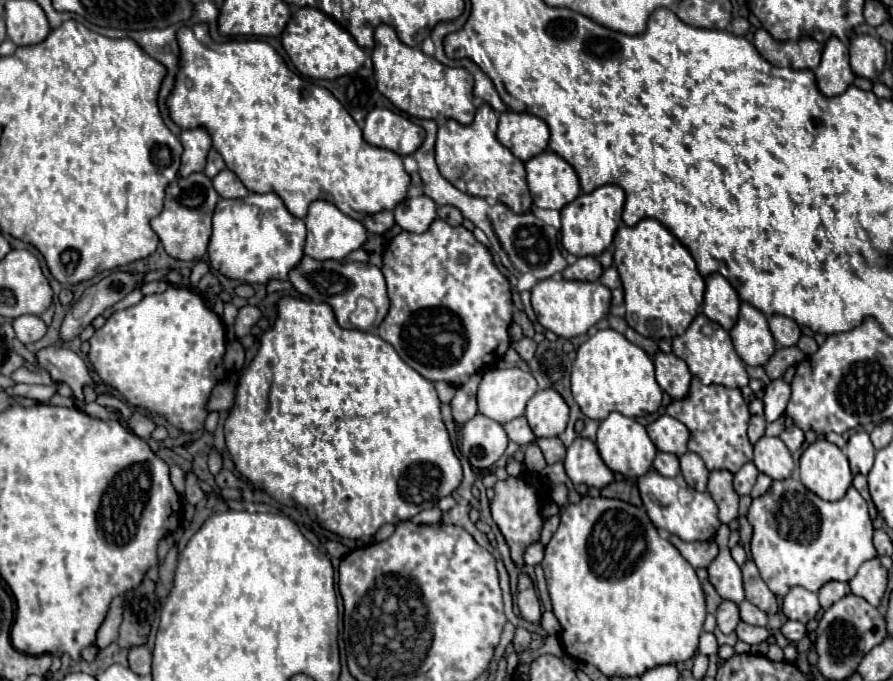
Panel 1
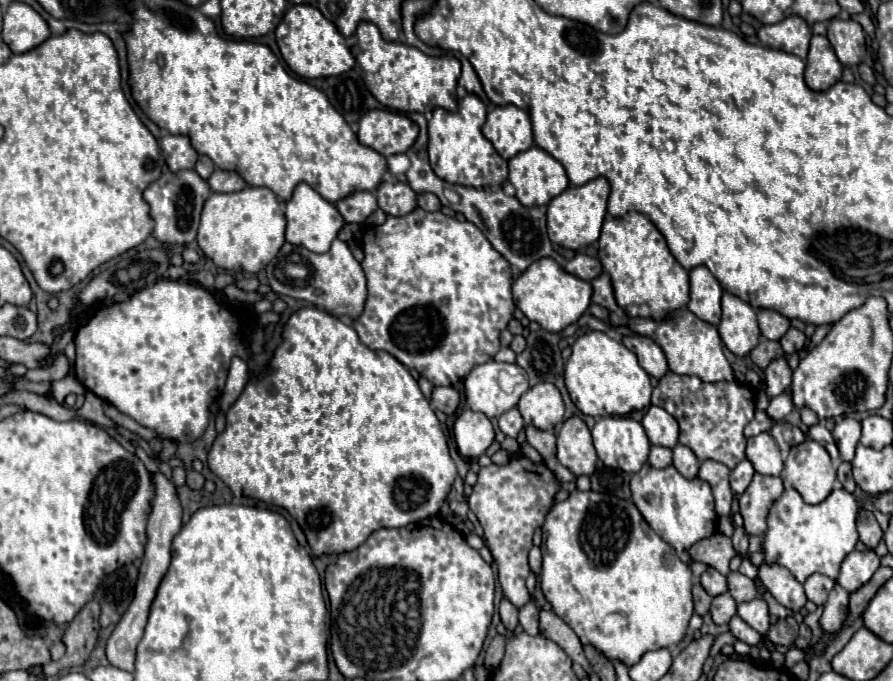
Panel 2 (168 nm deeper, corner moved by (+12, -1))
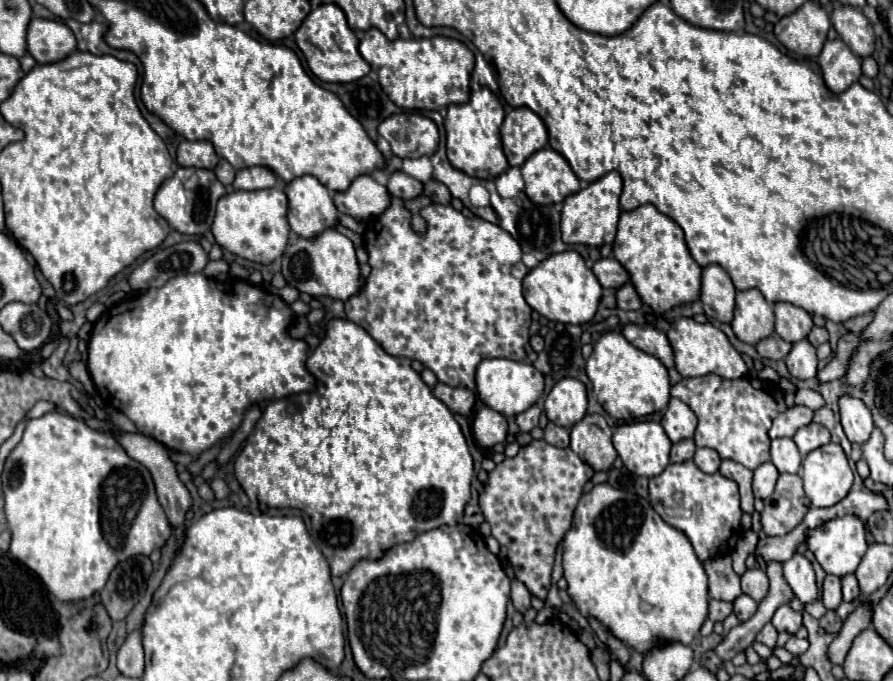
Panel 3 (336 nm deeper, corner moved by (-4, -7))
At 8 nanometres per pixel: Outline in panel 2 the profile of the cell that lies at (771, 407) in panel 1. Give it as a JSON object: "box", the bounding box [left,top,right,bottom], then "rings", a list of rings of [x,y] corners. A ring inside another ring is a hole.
{"box":[766,356,792,398],"rings":[[[782,356],[782,358],[776,358],[772,360],[772,364],[768,364],[766,368],[766,394],[770,398],[782,394],[792,382],[792,368],[788,366],[788,360]]]}

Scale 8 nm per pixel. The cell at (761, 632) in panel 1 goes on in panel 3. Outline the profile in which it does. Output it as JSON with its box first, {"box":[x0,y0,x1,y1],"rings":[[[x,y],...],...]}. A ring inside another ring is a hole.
{"box":[756,622,778,648],"rings":[[[768,622],[768,624],[760,630],[760,634],[756,636],[756,640],[762,642],[762,644],[766,644],[768,648],[774,648],[774,644],[776,644],[776,636],[778,636],[778,632],[776,632],[774,626]]]}

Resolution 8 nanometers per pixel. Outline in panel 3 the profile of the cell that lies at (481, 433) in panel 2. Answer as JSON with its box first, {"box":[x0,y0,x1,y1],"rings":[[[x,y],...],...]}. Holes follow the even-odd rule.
{"box":[472,406,508,450],"rings":[[[486,406],[476,414],[474,418],[474,424],[472,424],[472,430],[474,430],[474,438],[476,442],[490,450],[492,446],[496,444],[502,444],[506,440],[506,432],[508,432],[508,424],[506,424],[506,418],[502,414],[498,414],[496,410],[488,410]]]}

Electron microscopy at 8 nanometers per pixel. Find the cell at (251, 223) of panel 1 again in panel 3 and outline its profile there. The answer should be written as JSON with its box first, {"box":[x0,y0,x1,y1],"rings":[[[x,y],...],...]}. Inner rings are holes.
{"box":[212,186,290,264],"rings":[[[278,186],[256,192],[234,190],[220,198],[216,218],[212,224],[212,234],[216,238],[216,244],[226,248],[228,252],[258,264],[272,264],[288,248],[290,224],[286,212],[288,212],[288,196]]]}

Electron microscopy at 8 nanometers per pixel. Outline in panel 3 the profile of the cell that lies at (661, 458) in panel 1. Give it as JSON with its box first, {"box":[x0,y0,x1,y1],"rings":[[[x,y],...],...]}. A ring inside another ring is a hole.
{"box":[670,440,696,462],"rings":[[[684,440],[684,442],[674,444],[672,450],[670,450],[670,462],[686,462],[686,460],[692,460],[694,450],[696,450],[694,440]]]}

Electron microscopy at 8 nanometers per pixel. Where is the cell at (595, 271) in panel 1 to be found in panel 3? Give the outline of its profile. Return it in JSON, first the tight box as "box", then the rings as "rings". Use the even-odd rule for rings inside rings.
{"box":[592,258,628,288],"rings":[[[600,258],[592,266],[596,278],[600,280],[602,288],[620,288],[628,282],[628,272],[622,268],[622,264],[616,258]]]}

